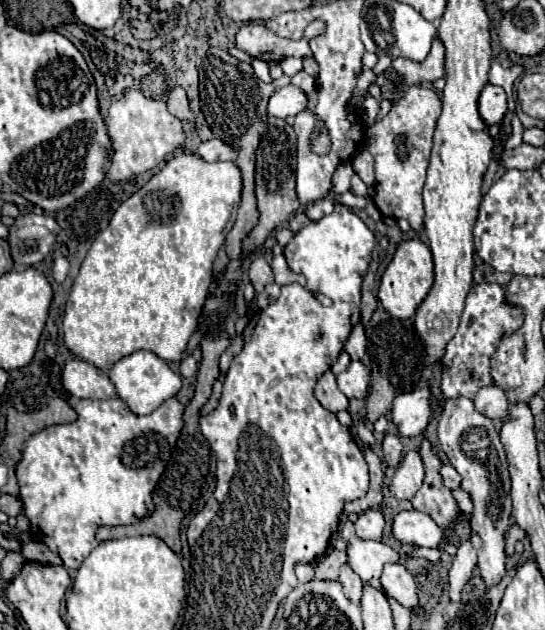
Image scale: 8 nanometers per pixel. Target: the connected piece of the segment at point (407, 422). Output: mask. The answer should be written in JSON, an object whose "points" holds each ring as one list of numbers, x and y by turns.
{"points":[[427,387,411,393,397,395,391,409,391,421,399,435,417,437,425,431,431,419,431,393]]}

